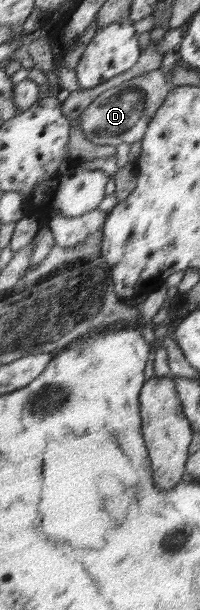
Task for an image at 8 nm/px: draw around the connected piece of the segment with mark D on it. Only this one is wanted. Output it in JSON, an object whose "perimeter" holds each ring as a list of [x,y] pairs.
{"perimeter":[[[162,68],[126,80],[123,84],[105,91],[90,104],[82,115],[80,127],[94,143],[101,146],[114,147],[120,143],[131,145],[142,141],[156,113],[162,109],[173,89],[170,77]]]}

